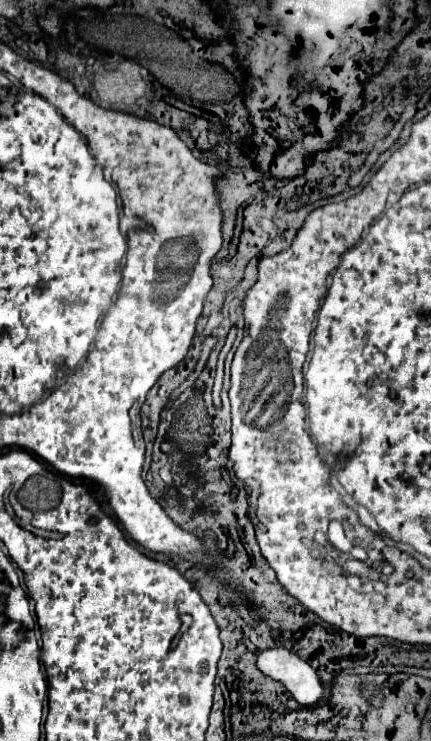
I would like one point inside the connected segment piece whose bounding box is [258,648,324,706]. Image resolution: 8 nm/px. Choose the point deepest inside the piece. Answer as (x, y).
(302, 681)

